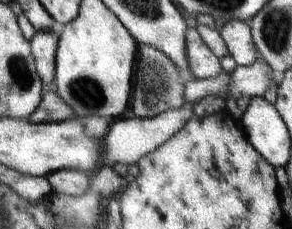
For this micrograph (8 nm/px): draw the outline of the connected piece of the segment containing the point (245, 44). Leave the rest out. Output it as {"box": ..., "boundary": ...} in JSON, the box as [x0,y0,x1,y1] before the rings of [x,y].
{"box":[219,19,260,66],"boundary":[[[231,19],[219,31],[227,47],[228,54],[236,61],[238,66],[253,66],[260,55],[256,49],[250,26],[246,21]]]}

